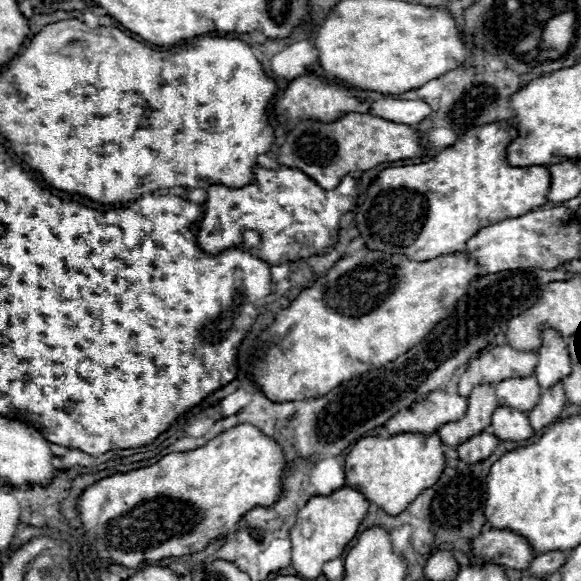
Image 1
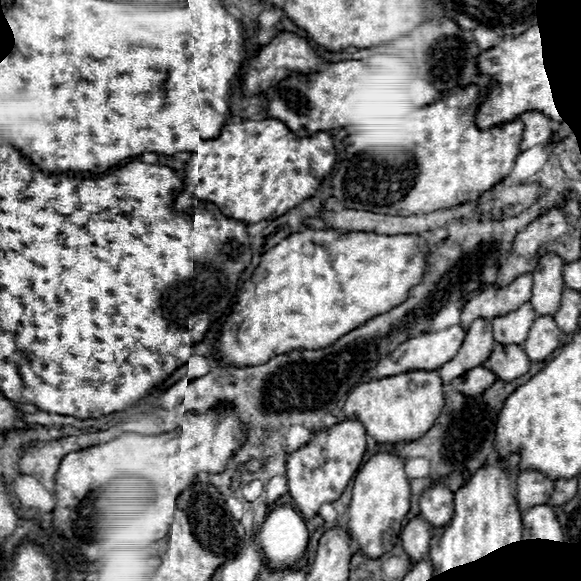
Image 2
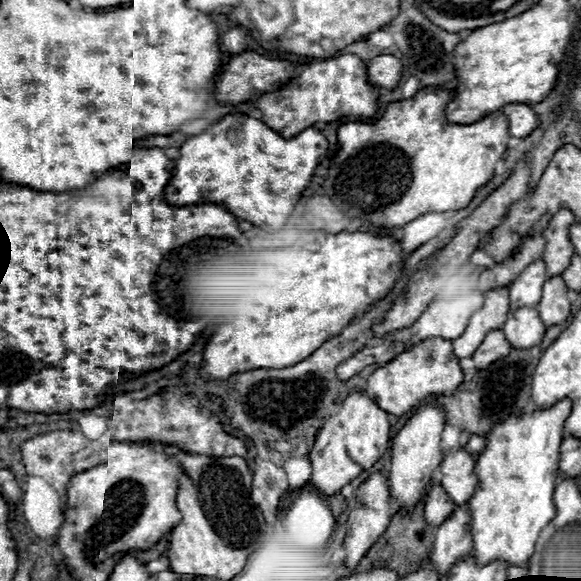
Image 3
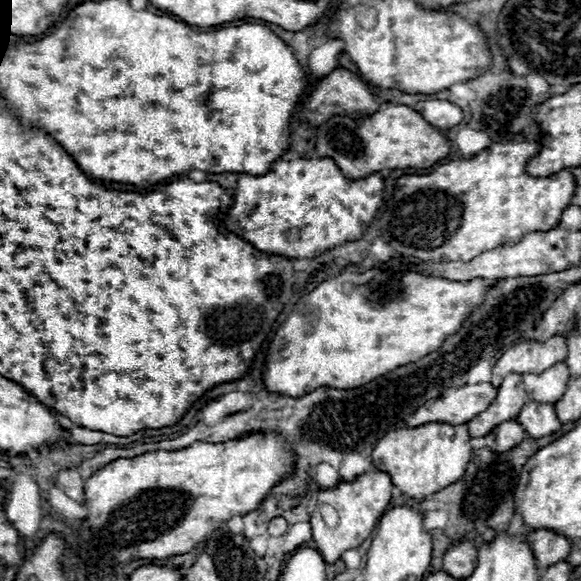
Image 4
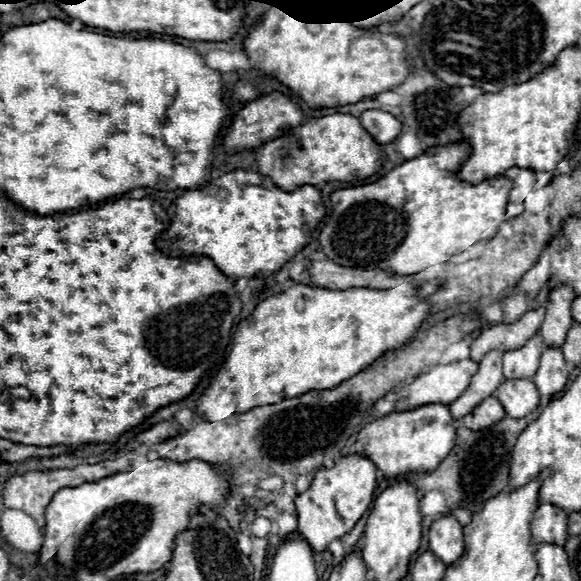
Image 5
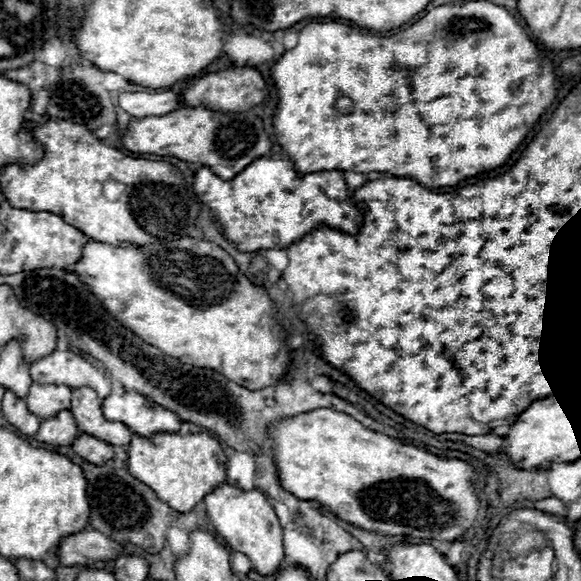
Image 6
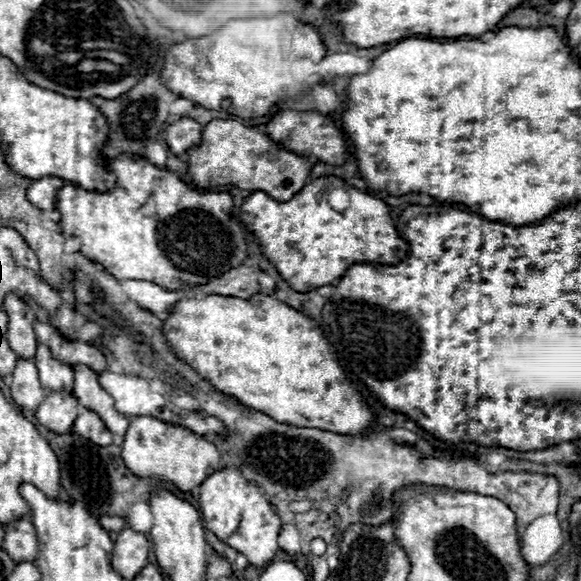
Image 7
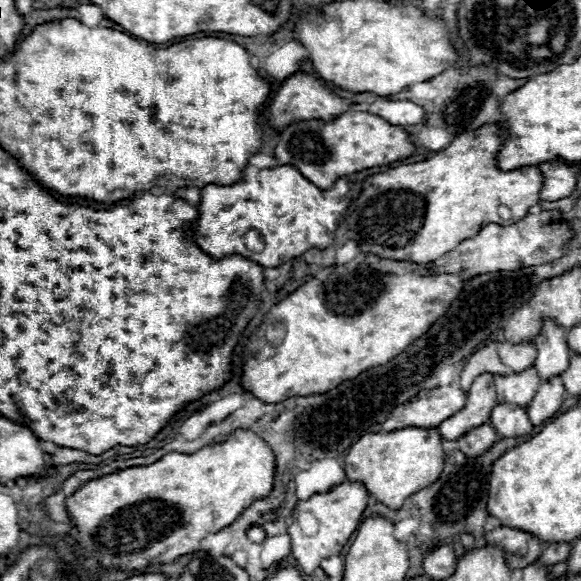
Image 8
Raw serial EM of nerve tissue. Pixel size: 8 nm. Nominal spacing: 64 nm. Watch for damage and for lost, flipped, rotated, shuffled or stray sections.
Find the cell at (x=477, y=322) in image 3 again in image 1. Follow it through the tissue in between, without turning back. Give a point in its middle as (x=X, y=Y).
(x=483, y=403)

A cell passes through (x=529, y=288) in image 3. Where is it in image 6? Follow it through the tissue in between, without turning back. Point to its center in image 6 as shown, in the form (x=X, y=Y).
(x=46, y=401)

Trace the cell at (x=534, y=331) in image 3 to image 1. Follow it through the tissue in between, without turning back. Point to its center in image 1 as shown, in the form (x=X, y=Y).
(x=508, y=425)

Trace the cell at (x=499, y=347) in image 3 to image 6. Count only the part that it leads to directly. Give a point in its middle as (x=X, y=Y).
(x=93, y=451)

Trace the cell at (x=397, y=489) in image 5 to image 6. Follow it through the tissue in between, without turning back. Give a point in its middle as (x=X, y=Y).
(x=204, y=577)

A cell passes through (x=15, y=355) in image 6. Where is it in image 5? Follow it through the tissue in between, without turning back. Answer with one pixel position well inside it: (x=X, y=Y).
(x=558, y=321)

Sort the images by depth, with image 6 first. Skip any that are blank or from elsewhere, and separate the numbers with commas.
6, 1, 8, 4, 2, 5, 7, 3

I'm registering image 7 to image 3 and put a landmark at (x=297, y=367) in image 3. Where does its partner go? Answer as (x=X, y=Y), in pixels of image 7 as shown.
(x=286, y=431)

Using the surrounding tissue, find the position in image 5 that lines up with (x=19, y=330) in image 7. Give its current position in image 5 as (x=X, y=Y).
(x=558, y=310)

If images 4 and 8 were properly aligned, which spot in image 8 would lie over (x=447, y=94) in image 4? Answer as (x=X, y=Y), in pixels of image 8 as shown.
(x=401, y=94)

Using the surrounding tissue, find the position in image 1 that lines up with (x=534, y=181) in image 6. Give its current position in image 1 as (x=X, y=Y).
(x=24, y=204)

